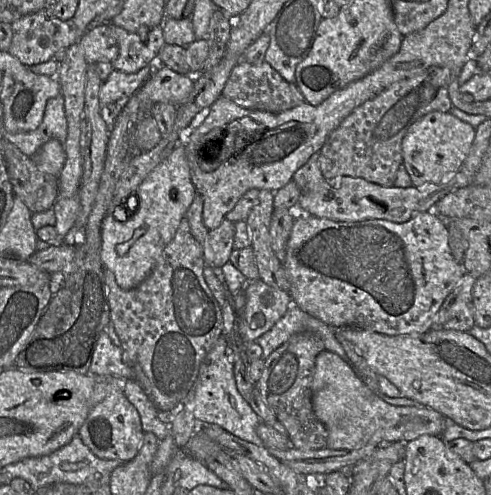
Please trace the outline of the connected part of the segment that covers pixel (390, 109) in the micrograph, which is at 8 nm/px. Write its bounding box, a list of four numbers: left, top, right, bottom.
[319,66,452,187]

